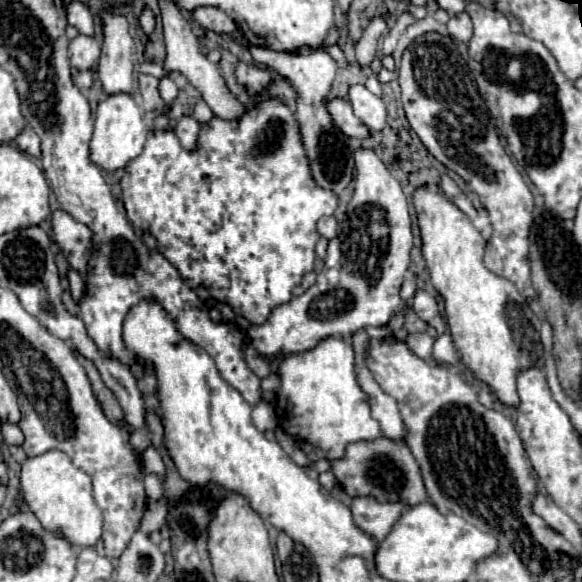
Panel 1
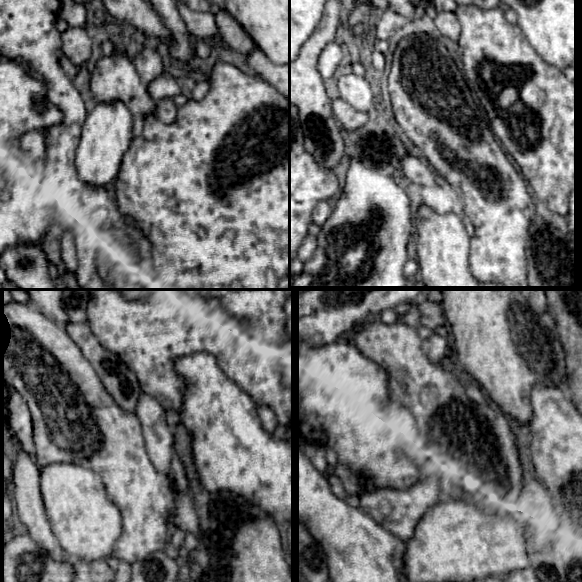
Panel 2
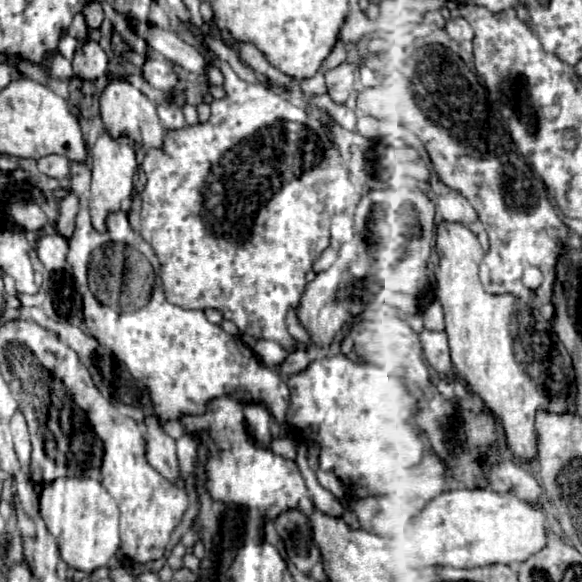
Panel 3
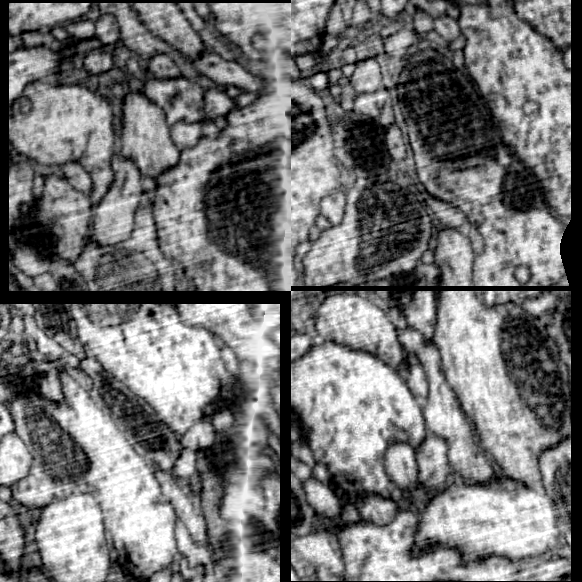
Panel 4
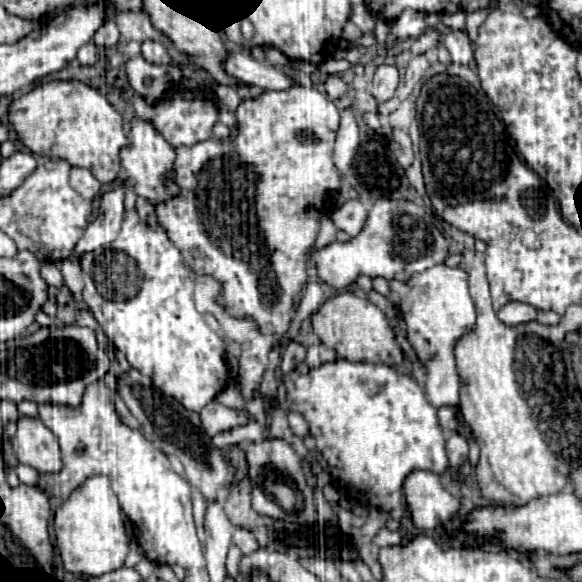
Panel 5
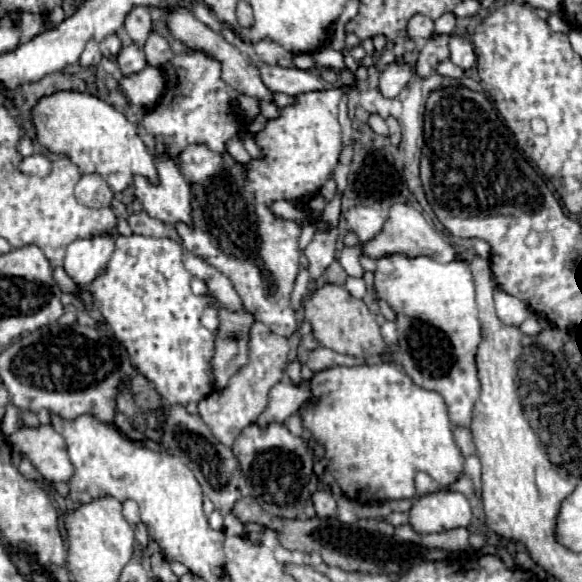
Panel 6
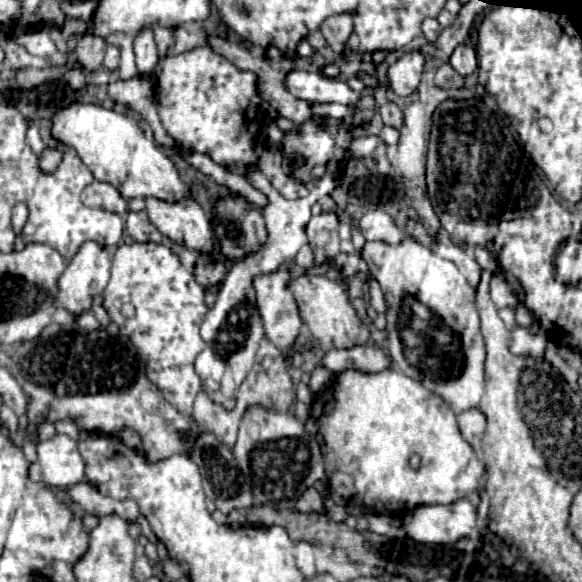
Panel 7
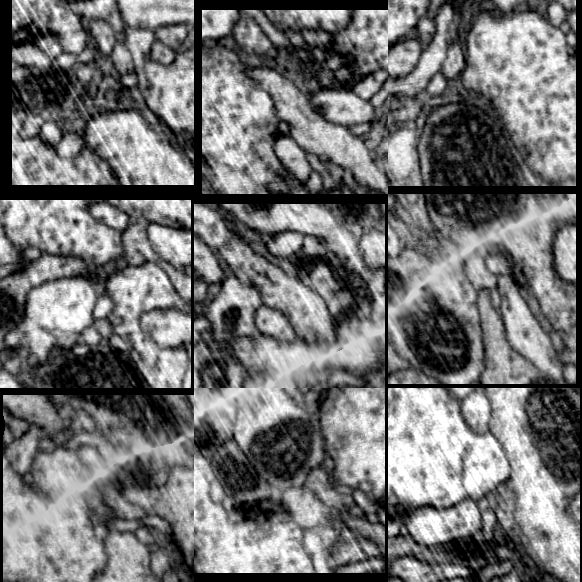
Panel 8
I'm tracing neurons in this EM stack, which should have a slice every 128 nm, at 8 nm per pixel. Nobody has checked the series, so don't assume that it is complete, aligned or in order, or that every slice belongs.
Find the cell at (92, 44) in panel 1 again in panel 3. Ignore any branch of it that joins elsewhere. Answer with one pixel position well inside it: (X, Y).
(90, 59)

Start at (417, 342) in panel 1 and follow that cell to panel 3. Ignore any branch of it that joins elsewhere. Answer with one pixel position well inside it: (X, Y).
(436, 348)

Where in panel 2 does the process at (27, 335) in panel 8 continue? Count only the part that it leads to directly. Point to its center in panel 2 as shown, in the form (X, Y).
(106, 135)

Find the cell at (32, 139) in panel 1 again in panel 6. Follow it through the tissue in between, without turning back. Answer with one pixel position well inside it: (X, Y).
(92, 192)

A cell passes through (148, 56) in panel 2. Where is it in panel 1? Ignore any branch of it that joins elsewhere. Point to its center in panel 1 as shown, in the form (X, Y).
(151, 100)

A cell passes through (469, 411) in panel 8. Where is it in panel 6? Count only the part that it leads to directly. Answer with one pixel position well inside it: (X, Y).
(464, 439)

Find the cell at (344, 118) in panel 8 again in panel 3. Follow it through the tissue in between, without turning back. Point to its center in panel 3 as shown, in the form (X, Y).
(168, 44)

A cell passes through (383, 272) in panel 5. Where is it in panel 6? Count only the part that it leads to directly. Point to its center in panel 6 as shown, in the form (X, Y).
(406, 232)

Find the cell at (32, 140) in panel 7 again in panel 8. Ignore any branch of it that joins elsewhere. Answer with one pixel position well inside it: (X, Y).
(50, 134)

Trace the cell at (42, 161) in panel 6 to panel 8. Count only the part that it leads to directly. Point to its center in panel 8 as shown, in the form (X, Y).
(69, 147)

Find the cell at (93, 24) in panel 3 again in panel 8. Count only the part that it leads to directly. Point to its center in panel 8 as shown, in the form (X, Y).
(121, 58)

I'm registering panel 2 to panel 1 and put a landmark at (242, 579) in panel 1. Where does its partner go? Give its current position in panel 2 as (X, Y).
(250, 581)

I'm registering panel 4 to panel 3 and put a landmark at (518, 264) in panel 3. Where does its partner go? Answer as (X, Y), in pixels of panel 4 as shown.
(506, 260)

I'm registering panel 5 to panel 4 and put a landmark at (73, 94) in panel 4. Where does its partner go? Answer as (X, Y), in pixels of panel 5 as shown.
(64, 85)

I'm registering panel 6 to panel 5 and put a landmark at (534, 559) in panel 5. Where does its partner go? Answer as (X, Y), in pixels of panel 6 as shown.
(534, 559)

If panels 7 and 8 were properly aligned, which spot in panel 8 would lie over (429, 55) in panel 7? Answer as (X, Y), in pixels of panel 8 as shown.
(415, 51)

